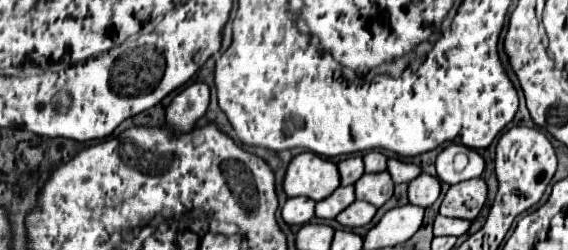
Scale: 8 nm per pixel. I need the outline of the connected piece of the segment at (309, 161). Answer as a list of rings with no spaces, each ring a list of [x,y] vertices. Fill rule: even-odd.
[[[303,151],[289,163],[283,189],[289,197],[303,195],[313,201],[321,201],[339,185],[341,177],[333,161],[327,161],[311,151]]]

